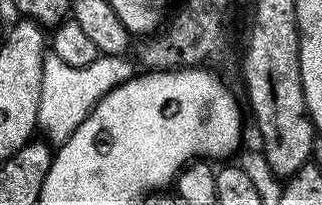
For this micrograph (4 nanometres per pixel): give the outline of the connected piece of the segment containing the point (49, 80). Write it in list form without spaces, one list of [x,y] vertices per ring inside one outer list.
[[[49,56],[43,64],[43,84],[39,96],[39,112],[37,124],[42,134],[50,143],[60,144],[66,142],[83,124],[83,120],[93,111],[93,105],[104,94],[111,92],[128,78],[134,77],[135,69],[129,63],[128,57],[106,58],[98,56],[95,64],[87,64],[87,68],[71,68],[71,64],[63,64],[63,60]]]

